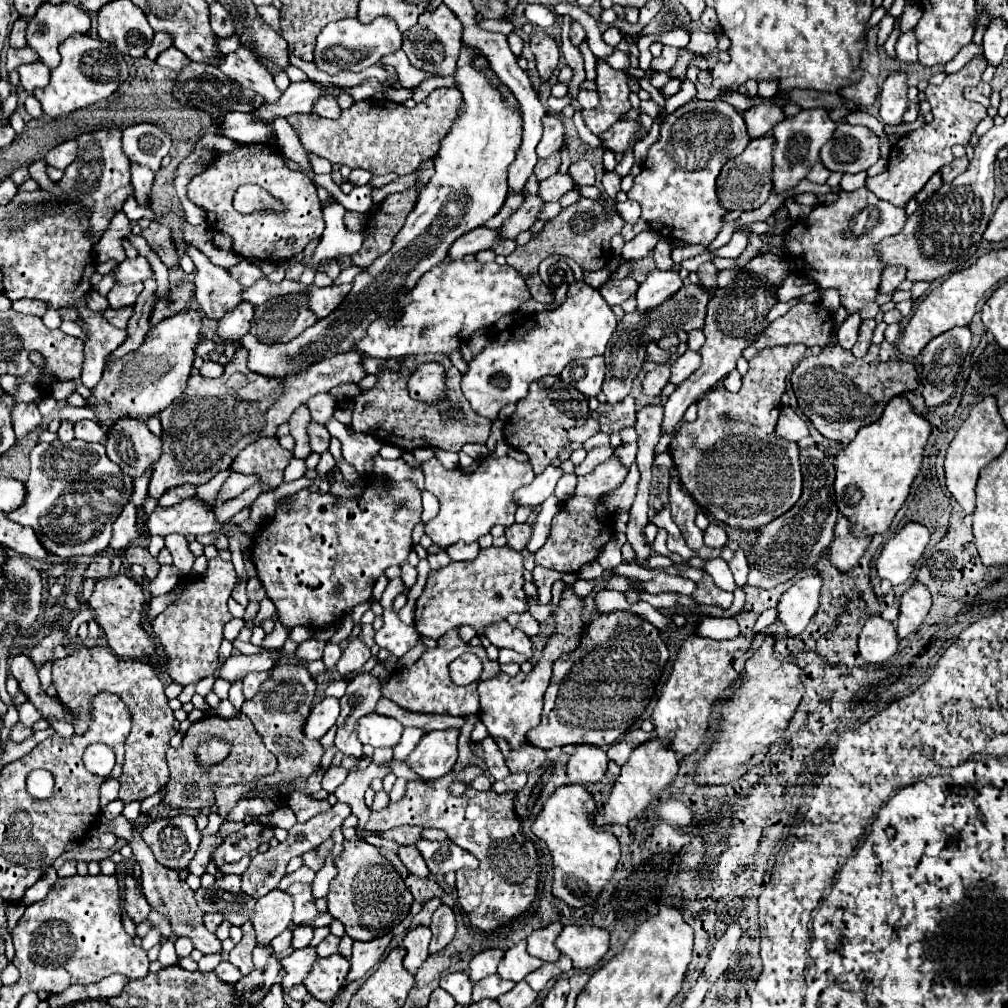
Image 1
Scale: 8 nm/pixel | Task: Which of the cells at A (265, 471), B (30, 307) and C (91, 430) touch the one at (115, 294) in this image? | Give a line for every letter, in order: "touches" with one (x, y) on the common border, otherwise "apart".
A: apart
B: apart
C: apart

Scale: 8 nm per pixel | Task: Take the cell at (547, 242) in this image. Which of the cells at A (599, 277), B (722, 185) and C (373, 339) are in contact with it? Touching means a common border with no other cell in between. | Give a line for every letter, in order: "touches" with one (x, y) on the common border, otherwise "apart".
A: touches (594, 270)
B: apart
C: touches (521, 277)

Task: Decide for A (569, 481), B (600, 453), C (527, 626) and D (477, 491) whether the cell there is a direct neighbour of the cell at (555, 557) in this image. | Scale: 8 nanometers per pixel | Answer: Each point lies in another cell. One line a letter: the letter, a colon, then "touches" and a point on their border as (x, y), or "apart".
A: touches (574, 491)
B: touches (597, 466)
C: apart
D: apart

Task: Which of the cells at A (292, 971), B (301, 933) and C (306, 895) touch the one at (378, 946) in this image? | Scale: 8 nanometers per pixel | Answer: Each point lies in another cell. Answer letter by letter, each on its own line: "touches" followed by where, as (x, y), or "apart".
A: apart
B: apart
C: apart

